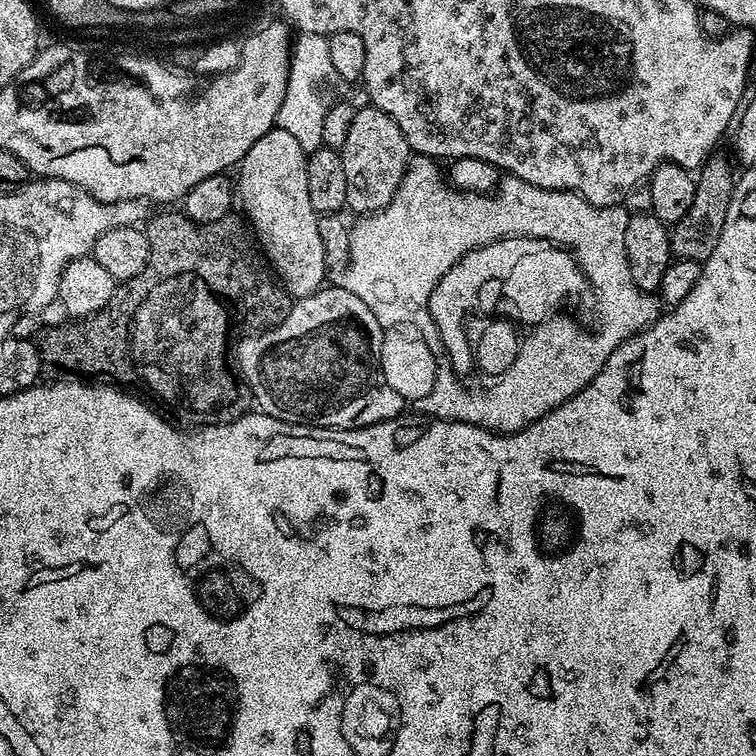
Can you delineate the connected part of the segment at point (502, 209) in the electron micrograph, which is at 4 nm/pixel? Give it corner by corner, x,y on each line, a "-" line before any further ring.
419,154
413,155
408,162
408,171
401,180
400,188
390,198
390,202
380,212
373,212
371,215
365,215
363,218
357,219
357,224
351,229
352,237
350,238
350,258
348,259
347,268
343,269
342,286
346,290
350,290
350,294
358,294
358,298
362,298
362,302
366,302
366,306
370,306
370,310
374,310
374,318
378,318
378,322
383,324
385,329
392,328
396,325
422,326
423,331
427,333
427,340
432,349
440,348
440,336
436,332
434,322
430,318
430,310
428,309
428,291
432,288
432,284
436,282
436,278
441,273
449,275
452,270
452,262
460,256
460,252
464,249
471,248
472,245
481,248
494,242
493,237
501,235
505,240
507,236
532,236
536,240
551,240
553,244
559,244
561,248
567,248
571,255
575,256
577,264
580,269
584,271
585,281
589,285
596,287
596,304
600,307
600,325
597,326
593,332
587,332
584,328
579,328
570,317
565,314
557,314
548,317
547,320
542,321
541,324
535,325
531,329
529,336
525,335
520,341
520,349
518,350
518,358
514,358
514,366
510,366
510,370
506,370
504,376
499,377
495,382
489,386
485,392
471,392
470,389
464,385
465,381
456,375
456,371
450,366
450,358
446,355
437,355
437,381
434,382
434,388
427,394
426,398
422,398
418,403
418,408
423,415
431,416
438,420
453,420
454,422
466,422
473,424
479,428
488,428
492,432
507,434
510,432
520,432
526,426
530,426
538,418
542,418
546,414
553,412
558,406
562,406
562,402
566,402
570,398
574,398
574,394
578,394
588,385
591,380
596,377
598,370
602,370
602,366
606,366
606,358
610,358
610,354
614,354
614,350
618,346
622,346
622,342
626,342
632,336
637,336
644,328
649,328
656,319
662,314
662,301
659,295
649,294
643,292
634,284
634,278
630,274
630,262
626,254
626,222
629,218
629,212
623,206
613,206
610,208
599,208
590,202
586,202
586,198
582,198
576,192
563,192
562,190
546,190
542,186
532,186
530,182
522,182
522,178
517,176
505,175
499,181
498,187
491,194
482,192
462,192
453,190
450,187
449,181
446,179
445,173
442,171
441,165
437,163
433,157
421,156

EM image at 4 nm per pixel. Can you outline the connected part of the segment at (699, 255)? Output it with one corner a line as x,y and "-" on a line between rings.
713,154
700,165
696,176
694,203
691,204
686,218
674,225
672,234
672,254
678,260
705,261
714,254
714,246
718,246
718,238
722,238
722,226
726,226
726,214
730,210
732,190
734,187
733,161
721,154

